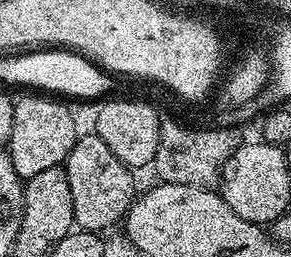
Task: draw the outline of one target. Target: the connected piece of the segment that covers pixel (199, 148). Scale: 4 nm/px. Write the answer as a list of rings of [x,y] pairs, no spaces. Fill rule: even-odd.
[[[165,118],[160,125],[154,160],[157,175],[155,178],[165,183],[215,188],[220,182],[224,163],[240,148],[241,142],[242,136],[228,127],[204,127],[201,131],[195,131],[192,127],[183,127],[182,124]]]

